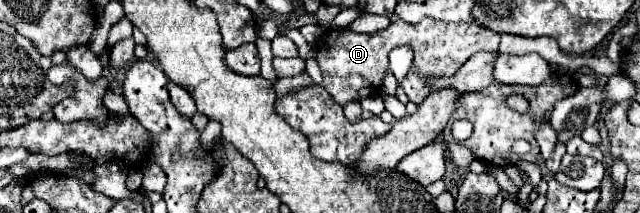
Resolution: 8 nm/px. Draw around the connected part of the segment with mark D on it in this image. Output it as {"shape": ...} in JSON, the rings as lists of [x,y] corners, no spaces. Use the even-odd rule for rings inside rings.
{"shape":[[[422,18],[418,24],[408,24],[402,20],[392,22],[386,30],[374,32],[374,34],[358,34],[350,28],[344,30],[328,30],[322,34],[316,44],[316,62],[322,70],[322,86],[332,94],[332,98],[346,106],[348,102],[360,102],[362,98],[368,98],[376,94],[382,86],[382,74],[388,70],[388,54],[396,46],[410,46],[414,50],[414,62],[410,72],[406,74],[402,88],[406,90],[410,102],[420,104],[430,90],[422,86],[422,74],[454,74],[458,66],[462,66],[472,54],[486,50],[486,52],[498,52],[500,36],[478,26],[476,22],[442,22],[436,18]]]}

